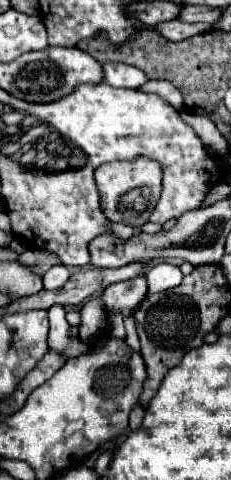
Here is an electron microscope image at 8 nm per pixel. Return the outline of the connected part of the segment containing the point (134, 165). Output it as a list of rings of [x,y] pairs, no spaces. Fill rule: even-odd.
[[[137,159],[137,161],[113,161],[97,167],[95,181],[101,197],[103,213],[109,221],[119,221],[131,227],[141,227],[149,221],[151,211],[161,195],[161,169],[151,159]],[[139,189],[139,191],[133,191]]]

